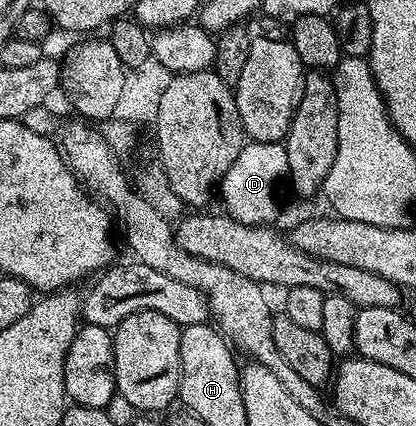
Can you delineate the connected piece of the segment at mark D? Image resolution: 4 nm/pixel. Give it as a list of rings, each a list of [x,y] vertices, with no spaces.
[[[256,140],[244,143],[241,154],[237,154],[237,162],[229,166],[221,181],[221,196],[223,192],[226,215],[242,224],[274,225],[274,220],[279,216],[279,191],[285,188],[288,170],[286,143],[274,144]]]

